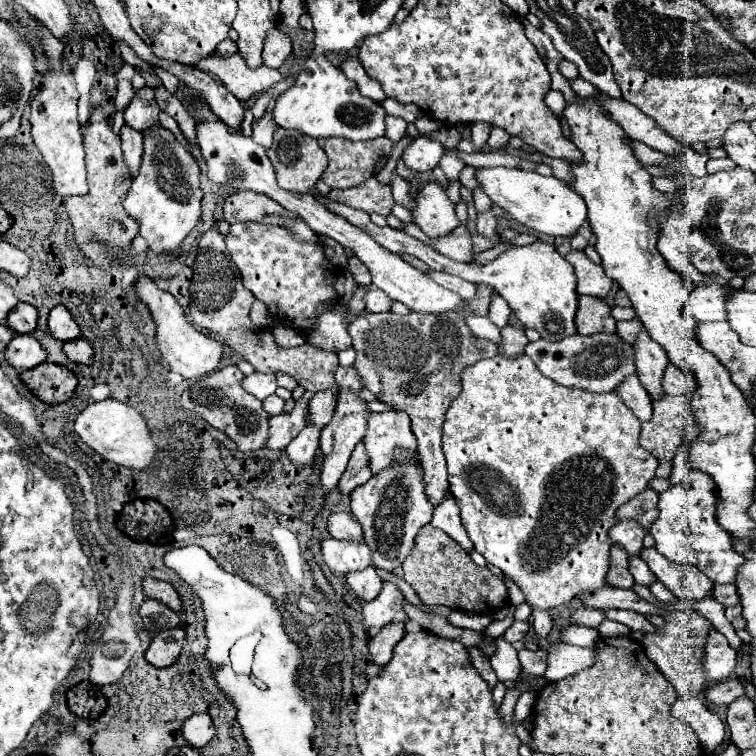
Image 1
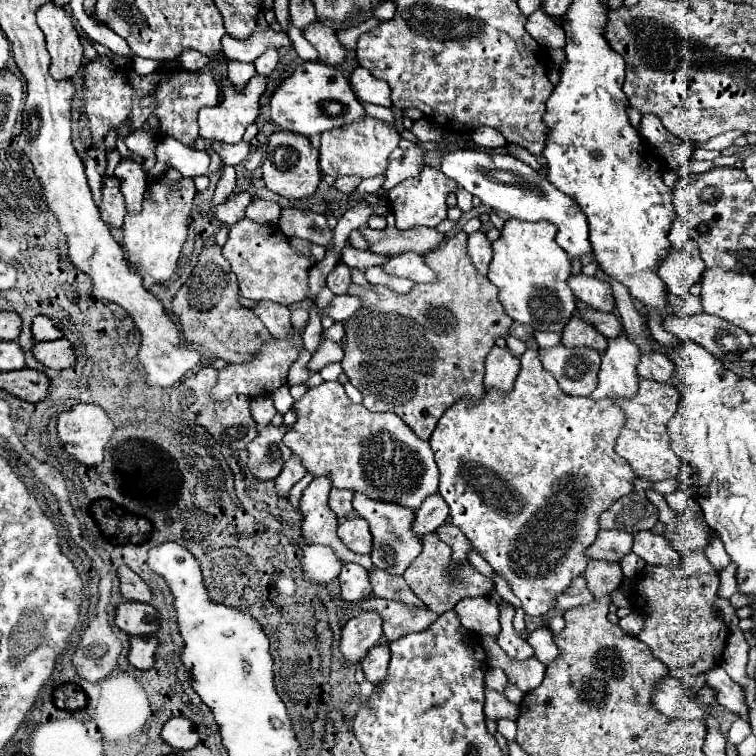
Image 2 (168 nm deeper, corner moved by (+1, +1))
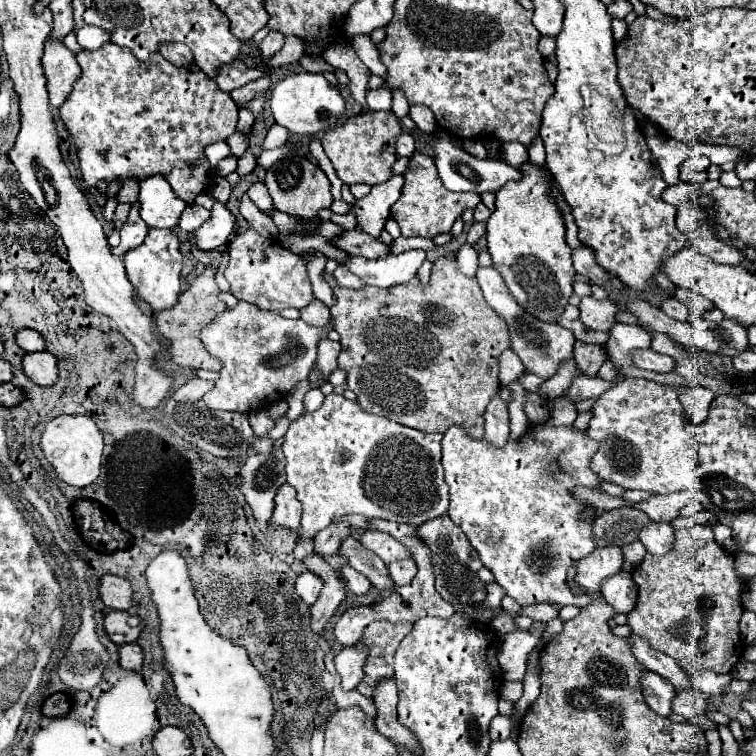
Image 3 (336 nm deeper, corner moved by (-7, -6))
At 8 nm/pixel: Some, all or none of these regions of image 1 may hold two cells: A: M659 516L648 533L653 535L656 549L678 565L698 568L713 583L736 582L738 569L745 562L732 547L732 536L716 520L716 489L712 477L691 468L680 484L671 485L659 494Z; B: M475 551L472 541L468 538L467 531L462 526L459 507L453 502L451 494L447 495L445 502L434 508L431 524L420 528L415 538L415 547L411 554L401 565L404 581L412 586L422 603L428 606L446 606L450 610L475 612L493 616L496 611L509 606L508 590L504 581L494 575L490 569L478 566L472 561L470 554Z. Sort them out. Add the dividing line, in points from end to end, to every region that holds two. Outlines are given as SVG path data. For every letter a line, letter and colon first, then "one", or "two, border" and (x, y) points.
A: one
B: two, border (430, 524), (451, 536), (469, 554)

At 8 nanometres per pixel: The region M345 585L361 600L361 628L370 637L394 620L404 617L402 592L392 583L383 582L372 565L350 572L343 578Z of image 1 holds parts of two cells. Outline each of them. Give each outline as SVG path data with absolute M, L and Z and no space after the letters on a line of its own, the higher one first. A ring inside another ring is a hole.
M372 565L364 570L347 573L343 580L347 588L353 591L356 599L361 600L362 603L376 599L383 584L383 581L378 577L377 568Z
M383 582L380 594L372 601L363 602L361 628L370 637L394 620L404 617L402 592L392 583Z

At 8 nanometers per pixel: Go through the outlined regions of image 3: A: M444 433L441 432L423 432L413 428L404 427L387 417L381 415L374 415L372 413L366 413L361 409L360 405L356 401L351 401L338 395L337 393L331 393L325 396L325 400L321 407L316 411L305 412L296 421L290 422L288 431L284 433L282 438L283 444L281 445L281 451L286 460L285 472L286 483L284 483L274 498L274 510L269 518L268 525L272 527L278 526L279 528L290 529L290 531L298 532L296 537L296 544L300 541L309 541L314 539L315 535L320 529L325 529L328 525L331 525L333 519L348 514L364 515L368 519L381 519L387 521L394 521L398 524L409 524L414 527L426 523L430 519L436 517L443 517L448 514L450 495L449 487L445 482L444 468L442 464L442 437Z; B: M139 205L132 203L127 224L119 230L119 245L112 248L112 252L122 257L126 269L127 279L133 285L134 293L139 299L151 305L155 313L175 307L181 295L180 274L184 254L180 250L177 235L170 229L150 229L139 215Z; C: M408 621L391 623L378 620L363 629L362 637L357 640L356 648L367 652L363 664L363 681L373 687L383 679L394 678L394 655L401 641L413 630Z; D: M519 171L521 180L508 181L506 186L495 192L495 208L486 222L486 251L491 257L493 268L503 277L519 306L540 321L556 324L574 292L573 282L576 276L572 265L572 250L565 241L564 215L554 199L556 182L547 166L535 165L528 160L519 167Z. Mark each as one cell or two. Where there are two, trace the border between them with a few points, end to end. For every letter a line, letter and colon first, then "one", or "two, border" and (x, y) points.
A: two, border (286, 482), (292, 486), (296, 493), (296, 498), (301, 504), (300, 528), (298, 531)
B: two, border (149, 228), (138, 245), (131, 248), (122, 257)
C: one
D: one

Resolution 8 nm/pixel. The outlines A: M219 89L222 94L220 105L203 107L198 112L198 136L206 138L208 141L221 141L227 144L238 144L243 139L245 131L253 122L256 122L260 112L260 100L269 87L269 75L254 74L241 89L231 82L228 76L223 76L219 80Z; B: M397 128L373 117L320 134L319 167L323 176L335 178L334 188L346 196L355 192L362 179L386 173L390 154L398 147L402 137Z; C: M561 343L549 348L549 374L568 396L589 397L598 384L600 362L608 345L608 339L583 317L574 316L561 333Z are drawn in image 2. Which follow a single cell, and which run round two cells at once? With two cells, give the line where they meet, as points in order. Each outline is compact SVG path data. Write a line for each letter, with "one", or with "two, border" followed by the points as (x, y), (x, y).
A: one
B: two, border (335, 178), (340, 175), (352, 174), (362, 178)
C: two, border (561, 343), (571, 347), (587, 346), (603, 351)

